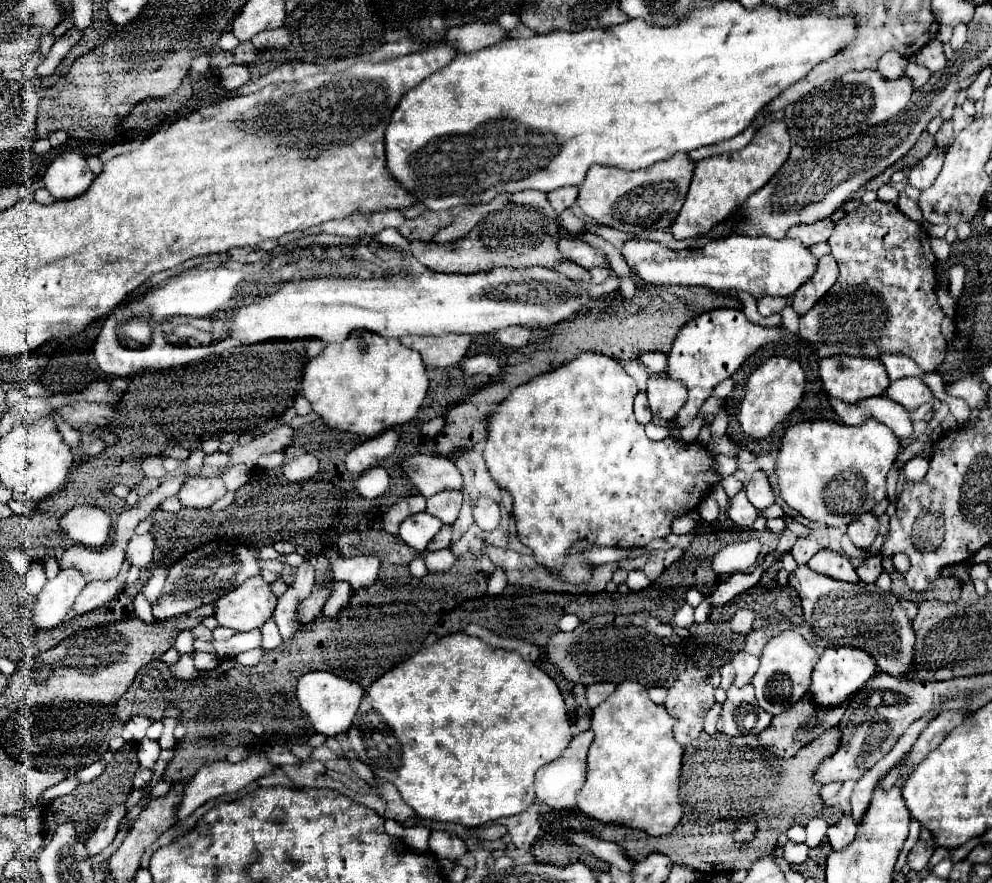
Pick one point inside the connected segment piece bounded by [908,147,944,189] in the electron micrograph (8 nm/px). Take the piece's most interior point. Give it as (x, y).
(922, 175)

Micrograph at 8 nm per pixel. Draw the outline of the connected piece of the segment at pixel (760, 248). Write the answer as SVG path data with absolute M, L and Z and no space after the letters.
M730 235L710 239L700 249L674 251L658 241L628 239L622 243L622 257L630 269L652 287L670 285L702 285L720 293L748 293L752 297L762 295L794 295L794 291L810 279L818 259L810 255L798 239L770 239L770 237L748 237Z

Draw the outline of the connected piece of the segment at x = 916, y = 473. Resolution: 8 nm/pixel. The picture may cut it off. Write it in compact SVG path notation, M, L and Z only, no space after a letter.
M914 457L902 467L906 481L922 481L926 471L928 471L928 459L924 459L924 457Z

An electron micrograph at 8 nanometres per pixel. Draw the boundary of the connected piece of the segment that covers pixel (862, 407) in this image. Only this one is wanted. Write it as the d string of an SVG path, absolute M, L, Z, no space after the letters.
M884 395L868 397L854 405L834 399L832 405L834 405L834 411L838 413L840 421L846 425L860 425L866 419L876 419L876 421L884 423L886 427L890 427L896 437L910 437L914 433L908 411L902 409L900 403L894 403L892 399L888 399Z

